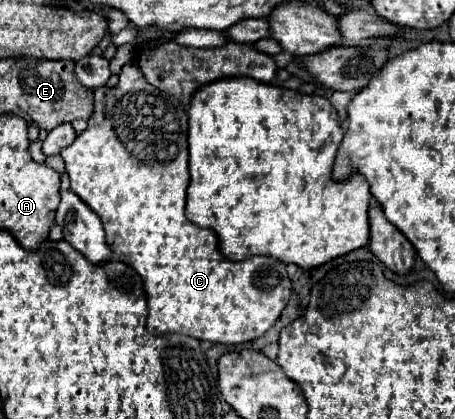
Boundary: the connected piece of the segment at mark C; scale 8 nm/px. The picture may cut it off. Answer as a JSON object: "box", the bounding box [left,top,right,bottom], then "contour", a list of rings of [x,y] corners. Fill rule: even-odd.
{"box":[60,62,292,344],"contour":[[[128,62],[122,68],[116,88],[94,90],[94,116],[88,120],[88,128],[60,156],[70,176],[70,190],[100,216],[114,256],[140,274],[148,302],[146,330],[150,334],[164,336],[176,332],[200,342],[242,344],[260,338],[278,320],[292,292],[286,266],[268,256],[230,262],[218,250],[212,230],[198,228],[186,220],[184,204],[190,180],[188,114],[176,98],[150,88],[136,62]]]}

